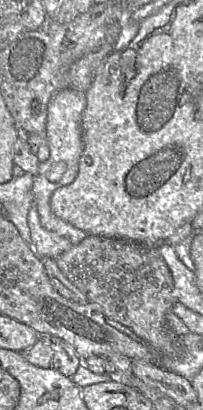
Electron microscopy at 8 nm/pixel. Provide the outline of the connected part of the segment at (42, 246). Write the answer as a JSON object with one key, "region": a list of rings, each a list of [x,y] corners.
{"region":[[[35,201],[28,214],[28,225],[32,248],[41,258],[50,257],[56,259],[62,252],[73,246],[67,238],[49,231],[42,226]]]}

